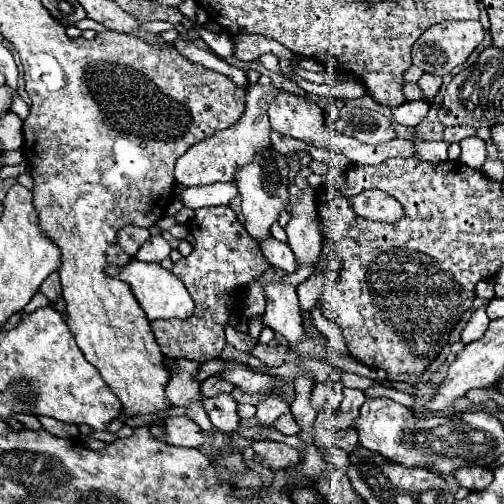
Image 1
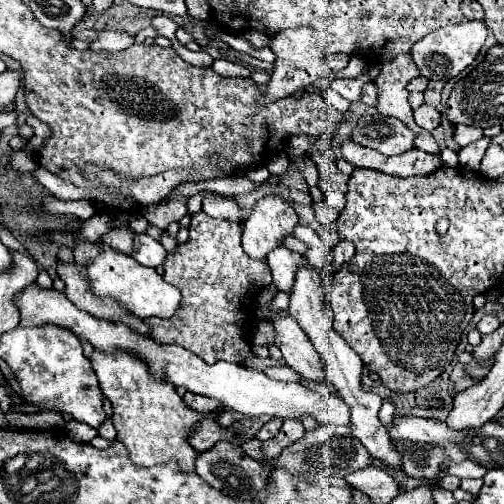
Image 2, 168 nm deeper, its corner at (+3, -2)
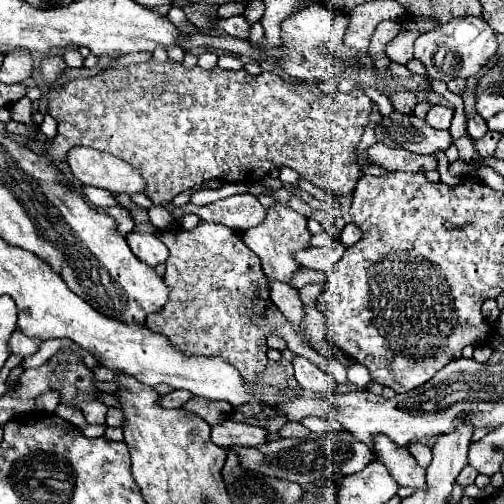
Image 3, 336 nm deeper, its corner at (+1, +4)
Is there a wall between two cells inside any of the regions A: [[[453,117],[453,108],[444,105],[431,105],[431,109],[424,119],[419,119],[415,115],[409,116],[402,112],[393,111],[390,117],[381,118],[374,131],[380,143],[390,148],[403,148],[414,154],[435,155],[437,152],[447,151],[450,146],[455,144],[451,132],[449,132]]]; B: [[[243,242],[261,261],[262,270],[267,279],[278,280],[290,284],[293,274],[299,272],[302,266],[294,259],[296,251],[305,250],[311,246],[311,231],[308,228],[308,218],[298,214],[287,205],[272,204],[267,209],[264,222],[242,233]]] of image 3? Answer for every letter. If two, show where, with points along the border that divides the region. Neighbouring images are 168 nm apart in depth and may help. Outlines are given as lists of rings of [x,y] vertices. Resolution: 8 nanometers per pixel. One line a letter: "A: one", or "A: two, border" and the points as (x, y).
A: two, border (424, 119), (436, 129), (448, 130)
B: one

